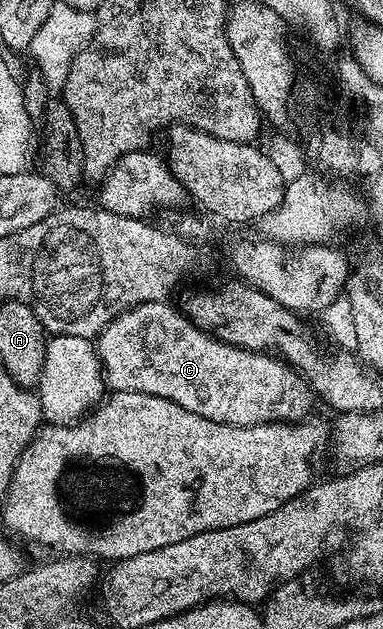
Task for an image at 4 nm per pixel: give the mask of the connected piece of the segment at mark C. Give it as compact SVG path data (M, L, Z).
M139 303L100 332L100 361L113 388L166 397L198 417L235 427L294 423L313 414L312 386L296 368L275 354L236 347L217 338L170 304Z

